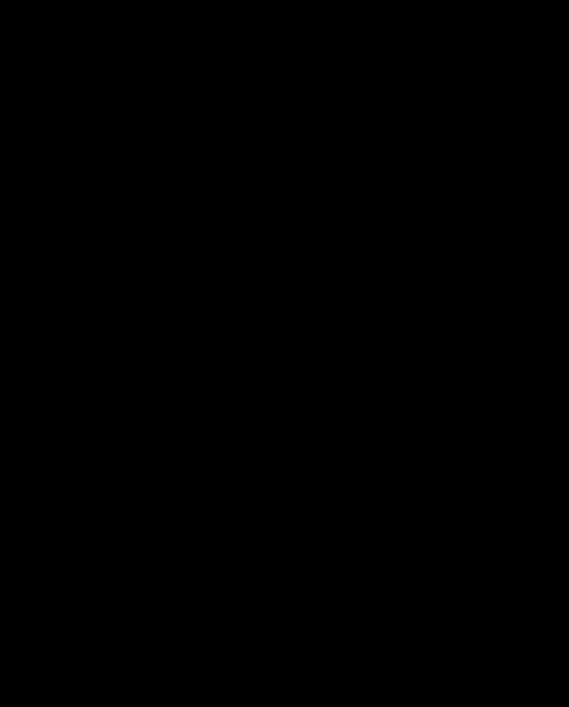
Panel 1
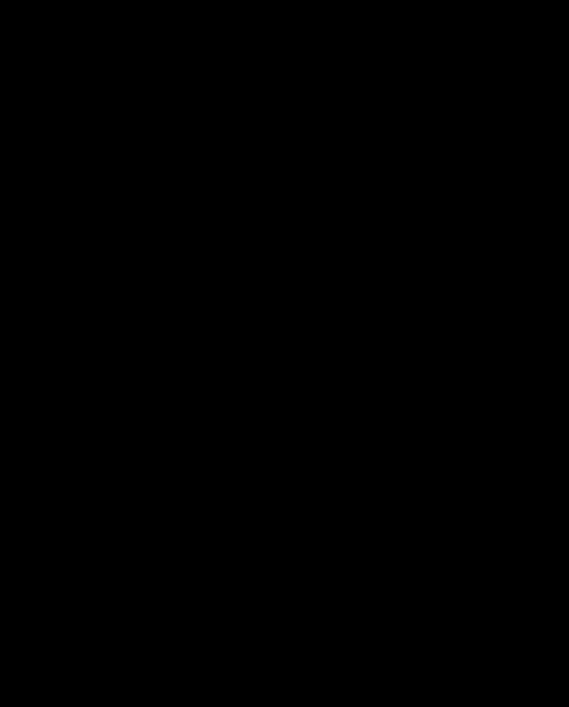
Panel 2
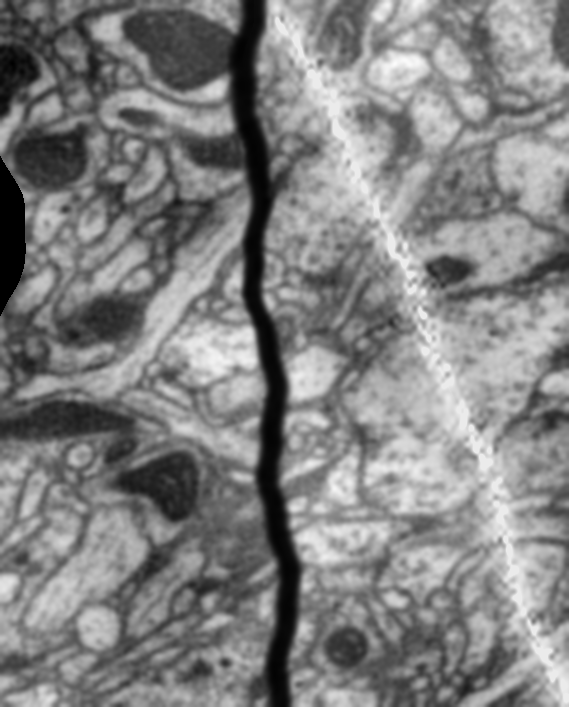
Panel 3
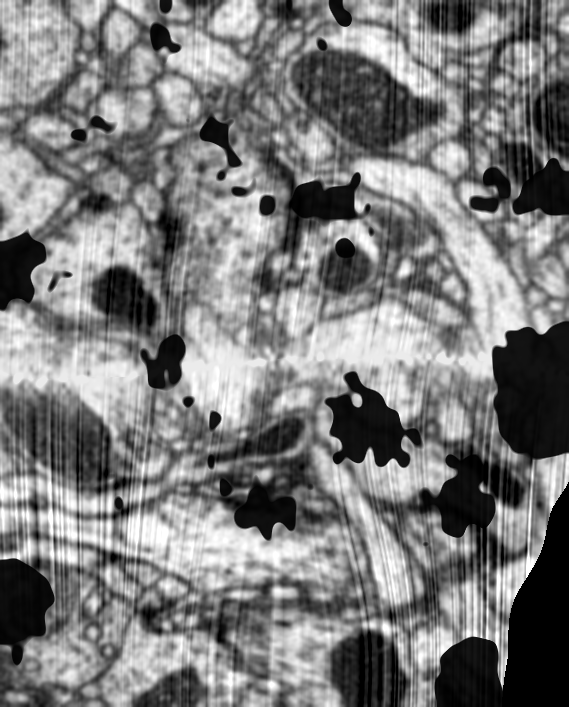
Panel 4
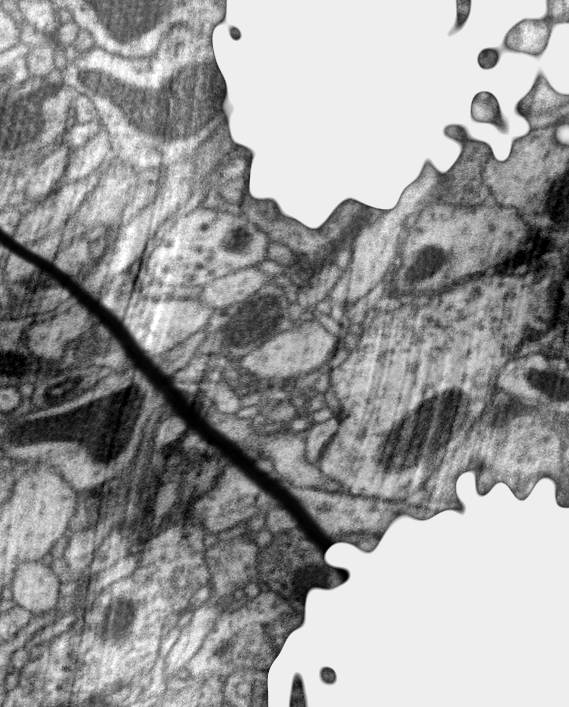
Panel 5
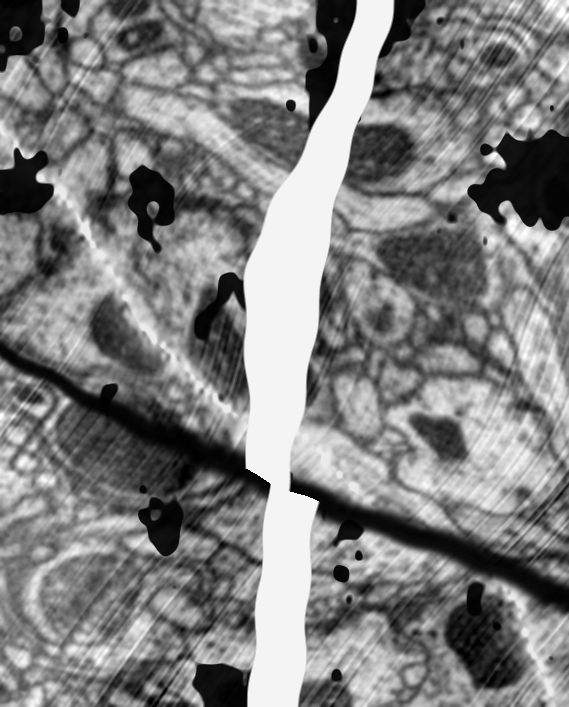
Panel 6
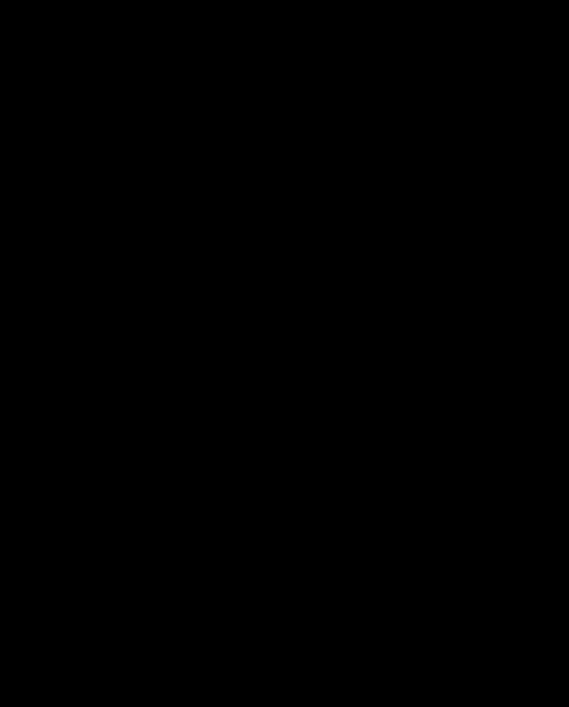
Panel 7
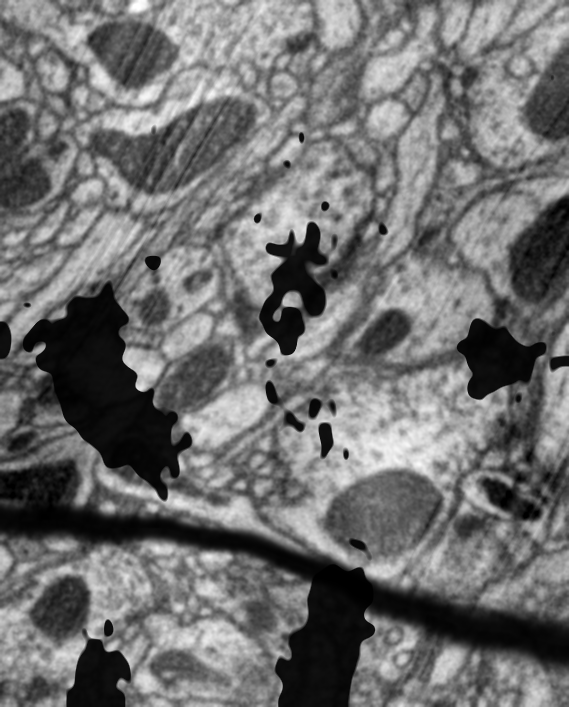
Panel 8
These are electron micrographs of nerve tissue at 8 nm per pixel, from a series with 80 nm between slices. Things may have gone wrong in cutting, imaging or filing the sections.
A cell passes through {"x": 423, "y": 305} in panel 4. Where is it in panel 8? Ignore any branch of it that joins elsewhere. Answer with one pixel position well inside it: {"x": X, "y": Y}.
{"x": 30, "y": 356}

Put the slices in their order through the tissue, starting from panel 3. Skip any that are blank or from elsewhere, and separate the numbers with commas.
3, 5, 8, 4, 6

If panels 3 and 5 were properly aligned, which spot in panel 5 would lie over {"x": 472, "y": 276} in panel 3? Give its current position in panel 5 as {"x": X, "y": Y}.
{"x": 458, "y": 262}

